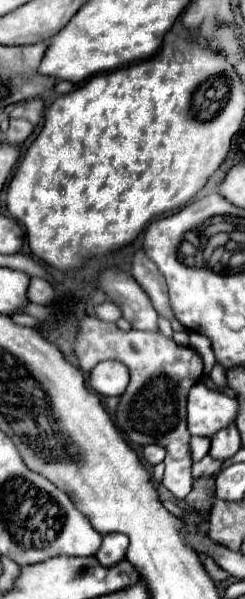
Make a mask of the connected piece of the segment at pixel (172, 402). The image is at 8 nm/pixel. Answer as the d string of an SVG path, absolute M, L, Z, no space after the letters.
M85 317L77 335L75 353L81 367L95 367L105 359L121 361L129 367L131 381L127 391L121 395L121 403L115 413L117 427L127 435L131 443L157 443L167 449L163 485L177 497L185 499L193 487L191 475L191 449L187 431L187 393L203 377L201 355L189 347L177 345L161 333L147 331L121 331L115 323Z

